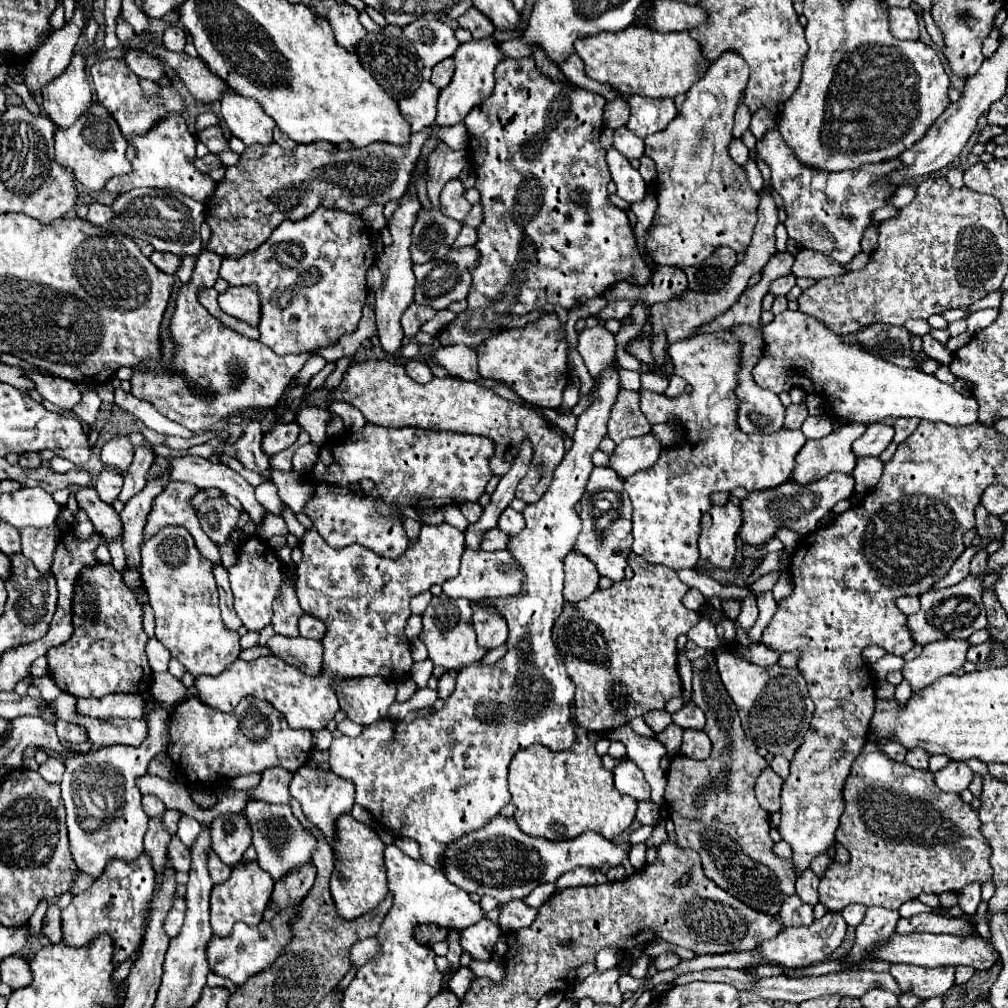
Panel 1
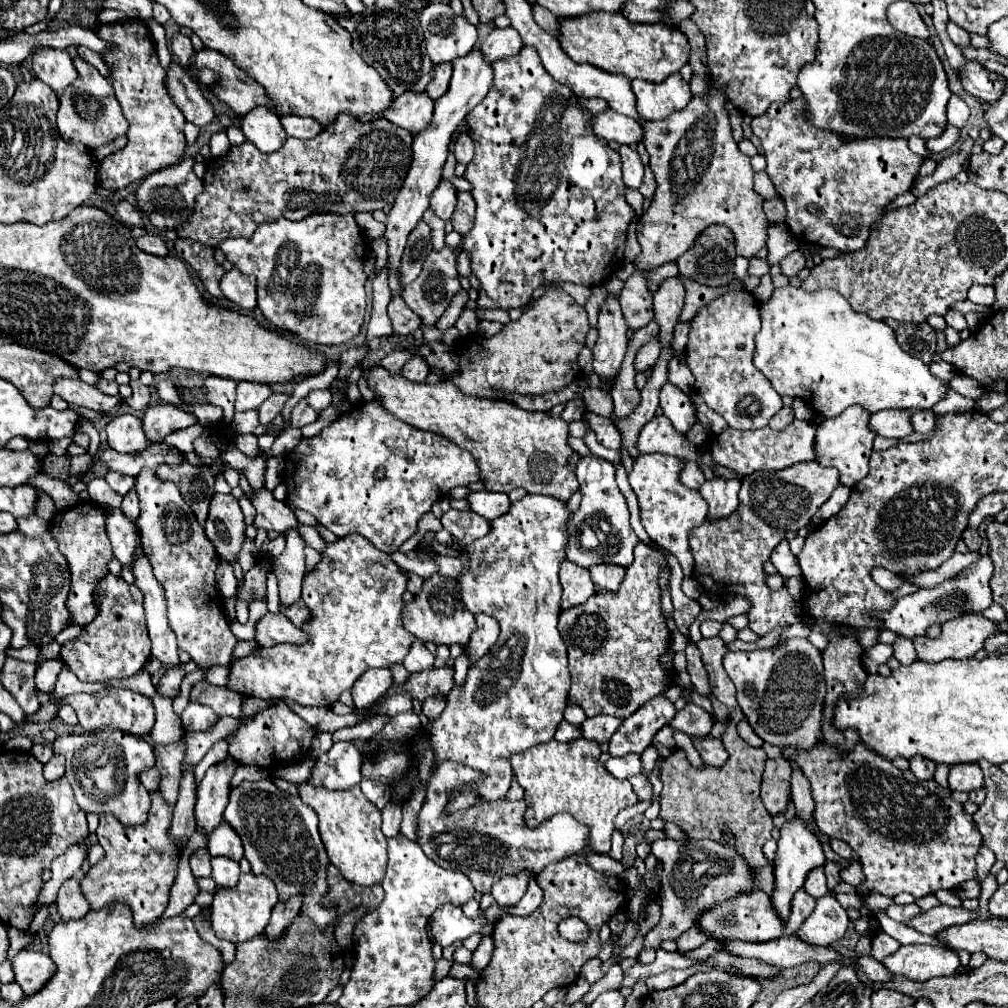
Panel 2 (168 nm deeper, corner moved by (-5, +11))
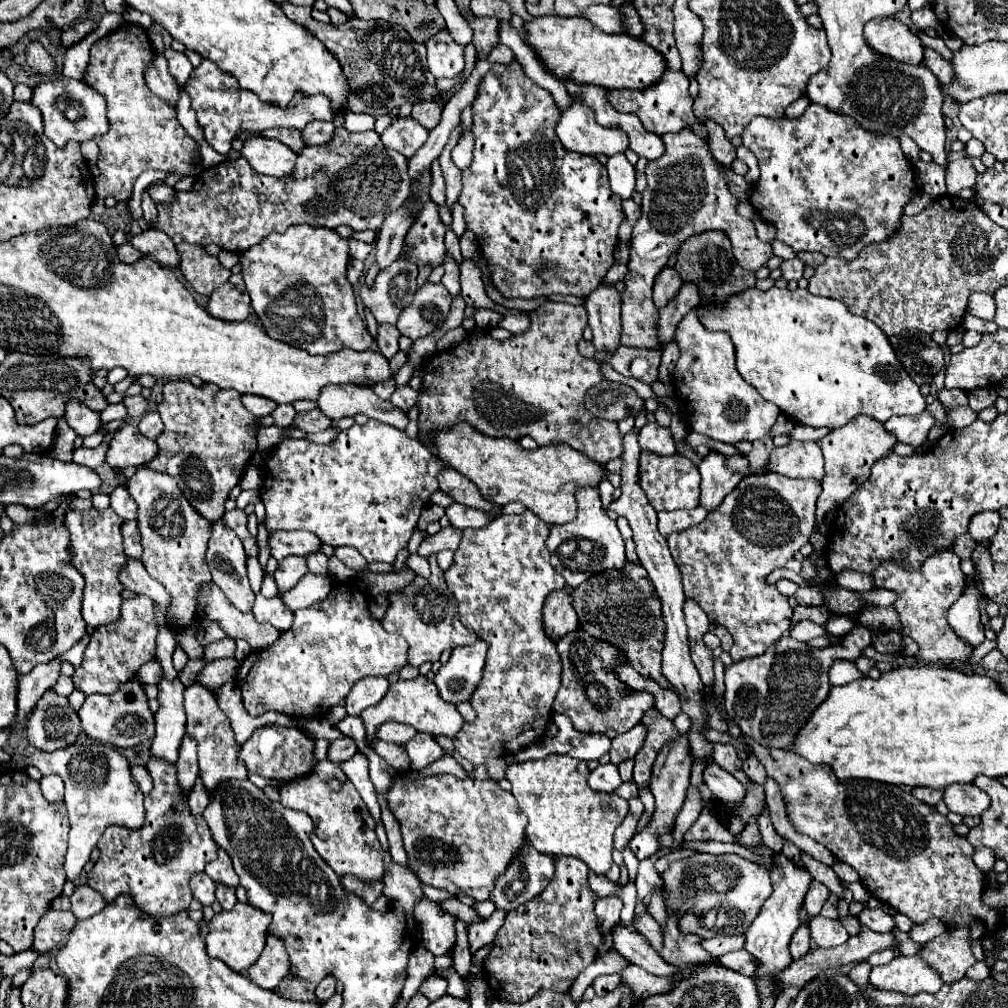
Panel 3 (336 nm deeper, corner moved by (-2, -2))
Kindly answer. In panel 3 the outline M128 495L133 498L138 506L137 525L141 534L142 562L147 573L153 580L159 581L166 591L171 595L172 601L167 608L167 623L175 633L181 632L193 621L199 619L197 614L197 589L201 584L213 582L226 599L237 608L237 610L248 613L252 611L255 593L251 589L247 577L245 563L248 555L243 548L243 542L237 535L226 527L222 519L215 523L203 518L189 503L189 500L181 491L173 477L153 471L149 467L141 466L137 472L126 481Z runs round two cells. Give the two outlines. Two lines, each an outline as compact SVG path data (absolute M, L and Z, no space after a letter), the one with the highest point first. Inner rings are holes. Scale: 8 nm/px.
M141 466L125 486L138 506L136 520L141 534L143 566L151 578L159 581L171 595L167 623L175 633L181 632L199 619L197 589L201 584L212 582L205 559L212 523L192 507L175 479L166 473Z
M222 519L212 523L212 535L205 554L207 566L212 575L212 582L221 589L226 599L229 599L229 602L243 613L252 611L256 596L247 577L247 568L245 567L247 558L248 555L243 548L243 542L234 531L226 527Z

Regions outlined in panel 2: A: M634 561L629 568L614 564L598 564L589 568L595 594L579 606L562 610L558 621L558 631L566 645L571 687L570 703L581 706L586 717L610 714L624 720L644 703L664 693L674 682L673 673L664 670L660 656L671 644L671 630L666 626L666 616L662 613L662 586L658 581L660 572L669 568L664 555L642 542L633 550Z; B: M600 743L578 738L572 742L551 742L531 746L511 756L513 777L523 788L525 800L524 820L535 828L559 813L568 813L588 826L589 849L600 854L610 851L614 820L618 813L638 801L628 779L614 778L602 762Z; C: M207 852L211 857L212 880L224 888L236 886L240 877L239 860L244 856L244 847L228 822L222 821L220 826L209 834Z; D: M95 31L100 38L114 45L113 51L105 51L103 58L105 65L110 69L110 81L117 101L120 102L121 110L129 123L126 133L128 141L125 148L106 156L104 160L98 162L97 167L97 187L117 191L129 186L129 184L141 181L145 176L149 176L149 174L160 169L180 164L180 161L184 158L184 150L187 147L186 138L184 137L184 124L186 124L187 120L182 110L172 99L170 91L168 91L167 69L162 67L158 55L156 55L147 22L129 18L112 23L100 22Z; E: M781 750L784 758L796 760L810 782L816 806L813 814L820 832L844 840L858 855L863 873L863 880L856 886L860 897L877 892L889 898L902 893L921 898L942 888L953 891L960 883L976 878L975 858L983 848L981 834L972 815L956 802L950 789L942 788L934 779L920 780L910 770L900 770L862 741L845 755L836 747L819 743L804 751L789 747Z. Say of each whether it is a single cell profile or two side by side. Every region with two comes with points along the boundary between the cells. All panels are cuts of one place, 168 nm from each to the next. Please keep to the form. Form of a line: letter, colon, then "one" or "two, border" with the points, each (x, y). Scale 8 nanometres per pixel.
A: two, border (627, 568), (617, 590), (595, 591)
B: one
C: two, border (211, 857), (226, 856), (238, 862)
D: one
E: one

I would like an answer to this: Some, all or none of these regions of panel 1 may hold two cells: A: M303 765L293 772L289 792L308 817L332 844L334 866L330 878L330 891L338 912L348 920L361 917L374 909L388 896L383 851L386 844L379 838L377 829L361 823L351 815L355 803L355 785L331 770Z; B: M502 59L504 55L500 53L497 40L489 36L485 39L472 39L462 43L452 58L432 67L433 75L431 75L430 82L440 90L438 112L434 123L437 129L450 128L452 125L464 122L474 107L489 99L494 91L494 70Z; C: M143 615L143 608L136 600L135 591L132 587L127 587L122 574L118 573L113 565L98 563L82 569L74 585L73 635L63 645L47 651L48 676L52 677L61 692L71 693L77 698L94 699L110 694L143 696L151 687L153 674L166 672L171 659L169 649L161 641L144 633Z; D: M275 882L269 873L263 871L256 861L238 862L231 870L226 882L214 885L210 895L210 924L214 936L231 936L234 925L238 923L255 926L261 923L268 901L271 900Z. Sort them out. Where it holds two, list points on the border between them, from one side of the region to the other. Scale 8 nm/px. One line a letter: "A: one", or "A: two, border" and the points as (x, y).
A: two, border (348, 812), (342, 812), (334, 820), (333, 844)
B: two, border (452, 57), (454, 65), (452, 77), (446, 87), (440, 90)
C: two, border (148, 637), (145, 644), (145, 654), (148, 665), (153, 673)
D: one

